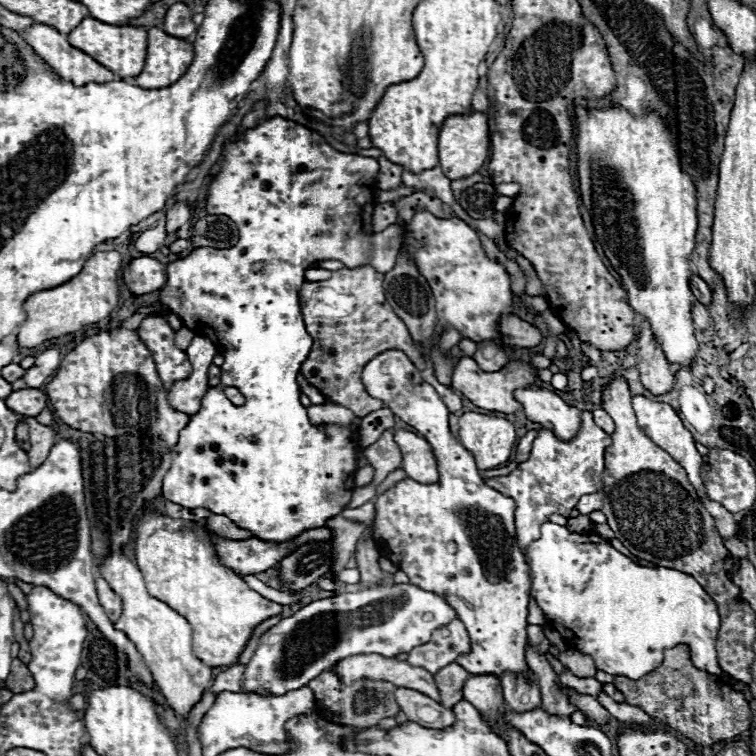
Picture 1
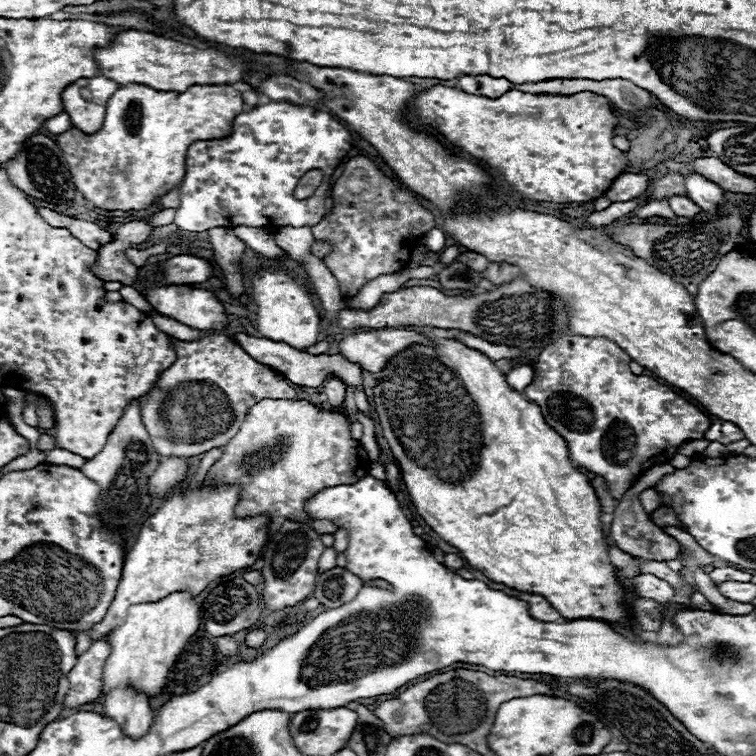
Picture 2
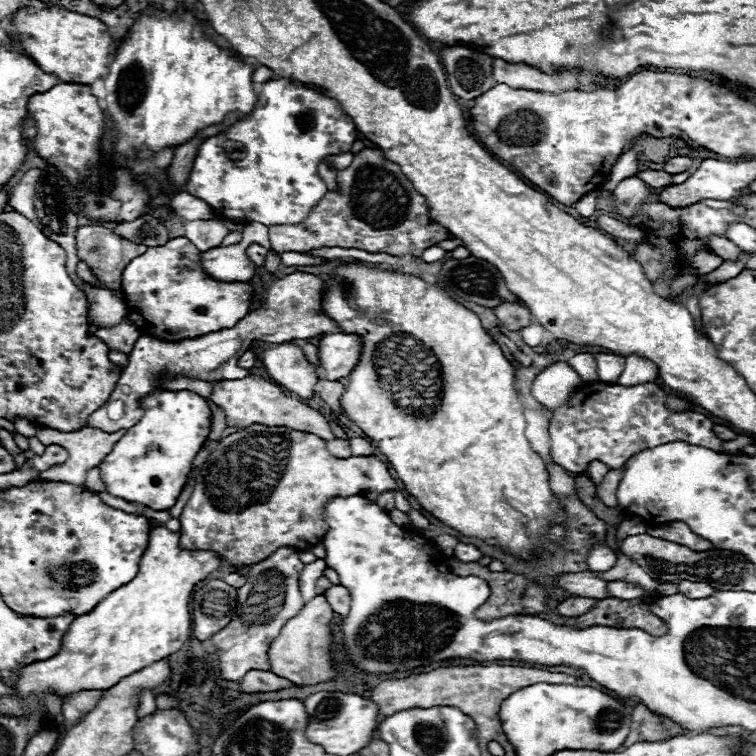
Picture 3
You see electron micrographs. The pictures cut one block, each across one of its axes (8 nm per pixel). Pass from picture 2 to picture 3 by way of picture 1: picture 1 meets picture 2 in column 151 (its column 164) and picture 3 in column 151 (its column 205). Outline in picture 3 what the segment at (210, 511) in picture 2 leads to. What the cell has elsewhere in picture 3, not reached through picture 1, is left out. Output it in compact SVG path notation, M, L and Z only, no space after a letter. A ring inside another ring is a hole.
M156 526L150 530L150 544L140 560L140 572L134 580L116 588L106 596L92 612L78 616L70 630L62 640L62 648L56 656L30 664L22 670L22 678L16 686L12 686L18 694L38 694L46 696L48 690L54 690L58 696L76 692L76 690L106 690L116 686L122 678L132 672L150 666L152 662L166 658L182 648L190 634L190 614L188 614L188 598L196 582L204 580L208 574L222 566L222 558L210 550L184 550L178 544L180 532L170 532L166 526Z

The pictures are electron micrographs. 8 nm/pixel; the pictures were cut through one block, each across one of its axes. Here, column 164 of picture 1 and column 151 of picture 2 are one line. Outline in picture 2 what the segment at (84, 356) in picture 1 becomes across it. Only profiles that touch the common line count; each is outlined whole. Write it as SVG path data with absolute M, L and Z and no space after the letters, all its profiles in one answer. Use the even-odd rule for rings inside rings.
M210 332L202 340L174 340L176 362L162 372L146 404L142 406L142 424L152 446L162 456L196 456L224 446L240 428L246 412L264 398L294 400L296 390L274 368L256 362L230 336Z

